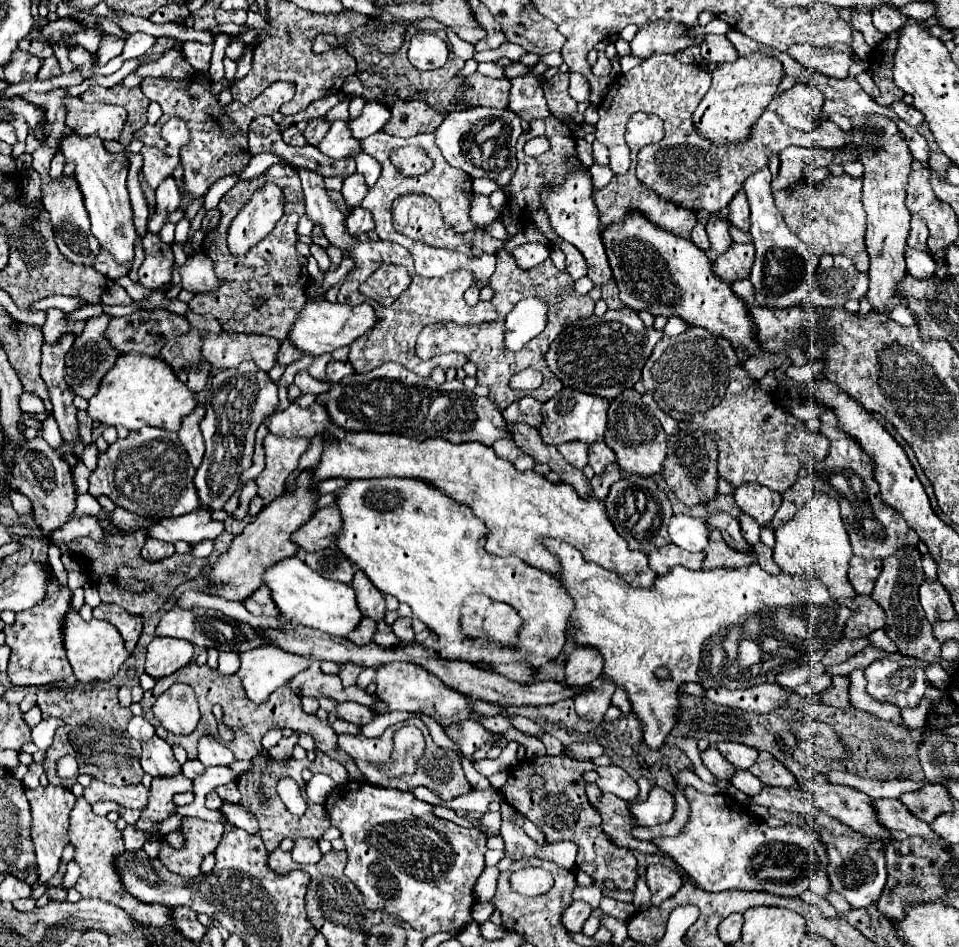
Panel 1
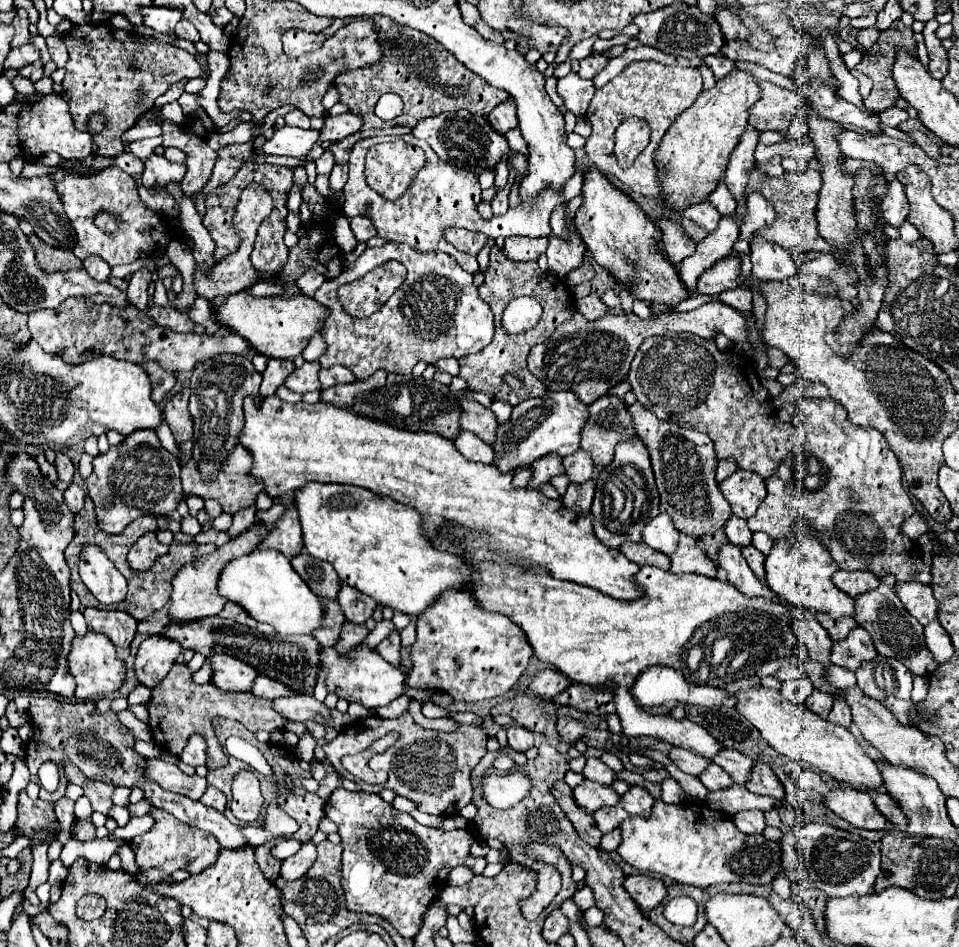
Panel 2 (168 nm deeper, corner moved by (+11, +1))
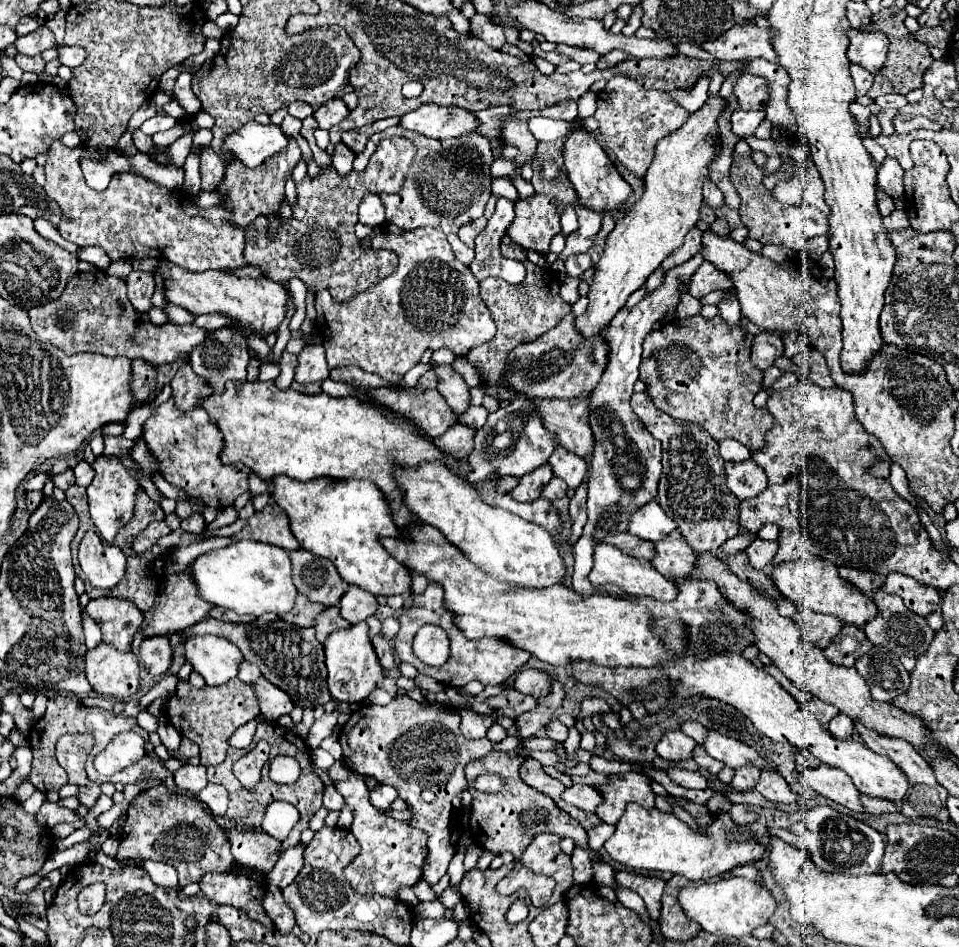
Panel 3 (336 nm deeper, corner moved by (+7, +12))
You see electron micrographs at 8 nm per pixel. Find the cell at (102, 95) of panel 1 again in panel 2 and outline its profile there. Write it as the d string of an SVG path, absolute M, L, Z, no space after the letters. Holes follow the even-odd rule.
M110 21L102 23L86 23L86 25L74 25L64 37L62 37L66 49L68 49L68 65L66 67L66 77L62 83L62 99L70 105L70 115L74 119L74 125L78 131L86 131L92 135L92 155L106 155L106 157L116 157L124 151L122 147L122 133L128 131L142 113L150 111L154 107L154 99L164 94L172 83L180 79L192 79L200 75L200 63L194 55L188 51L182 51L178 47L172 47L168 43L160 41L142 41L138 39L132 31L126 29L116 29ZM94 113L100 113L104 117L104 131L96 133L92 129L84 129Z

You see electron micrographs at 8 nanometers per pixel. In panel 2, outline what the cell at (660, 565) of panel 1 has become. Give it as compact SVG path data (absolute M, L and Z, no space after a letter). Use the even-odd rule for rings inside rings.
M624 541L618 547L630 561L634 561L636 565L650 565L650 567L658 567L658 569L668 569L668 557L660 551L652 551L652 547L646 547L646 543L632 543L632 541Z

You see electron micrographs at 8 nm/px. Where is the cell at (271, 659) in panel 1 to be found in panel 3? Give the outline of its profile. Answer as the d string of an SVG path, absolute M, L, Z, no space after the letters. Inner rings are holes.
M194 636L194 638L188 638L186 658L192 662L194 670L206 680L208 686L220 686L220 684L226 684L228 680L238 678L238 668L244 660L240 656L240 650L232 642L228 642L220 636Z

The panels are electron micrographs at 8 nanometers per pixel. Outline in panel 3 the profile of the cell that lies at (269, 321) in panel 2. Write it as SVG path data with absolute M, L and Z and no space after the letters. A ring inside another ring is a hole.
M166 260L158 262L158 268L164 276L164 288L166 288L166 300L170 300L176 306L182 306L190 310L194 316L200 314L224 314L232 318L236 324L256 332L256 334L276 334L280 324L286 318L288 302L292 300L292 294L286 284L272 282L268 278L238 278L224 274L220 270L206 270L206 272L188 272L176 264L170 264Z

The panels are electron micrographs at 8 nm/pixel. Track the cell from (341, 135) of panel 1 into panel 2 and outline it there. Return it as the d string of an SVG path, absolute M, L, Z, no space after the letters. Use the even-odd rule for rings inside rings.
M284 125L278 131L274 131L272 139L266 139L266 143L256 149L256 155L284 155L284 157L304 157L312 145L318 141L318 131L304 131L292 125Z

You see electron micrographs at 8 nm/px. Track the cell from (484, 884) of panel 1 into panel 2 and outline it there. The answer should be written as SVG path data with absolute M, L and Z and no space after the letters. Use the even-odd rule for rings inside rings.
M460 865L460 867L456 867L456 869L450 871L450 875L448 875L448 885L466 885L472 877L474 877L474 873L472 873L468 867Z

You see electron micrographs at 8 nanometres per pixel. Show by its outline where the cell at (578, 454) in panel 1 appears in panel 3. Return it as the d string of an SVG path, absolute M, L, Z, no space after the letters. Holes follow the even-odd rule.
M542 464L540 468L534 468L532 472L528 472L528 476L520 478L520 484L512 490L512 496L516 500L536 500L544 488L544 484L548 484L552 478L552 468L548 468L548 464Z

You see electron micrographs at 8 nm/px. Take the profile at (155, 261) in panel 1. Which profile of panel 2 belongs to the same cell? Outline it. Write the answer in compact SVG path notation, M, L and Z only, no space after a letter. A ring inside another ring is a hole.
M140 269L132 275L130 283L128 283L128 289L126 289L126 295L128 295L128 301L138 309L138 311L146 311L148 309L148 285L152 281L152 275L148 273L148 269Z

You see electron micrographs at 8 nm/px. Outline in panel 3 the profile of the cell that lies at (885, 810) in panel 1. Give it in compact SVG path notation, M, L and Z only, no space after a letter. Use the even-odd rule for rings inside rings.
M818 766L812 770L804 770L800 774L800 782L808 784L812 790L816 790L820 796L834 800L836 804L842 804L854 812L864 812L860 808L860 792L852 784L852 778L844 774L840 768L832 766Z

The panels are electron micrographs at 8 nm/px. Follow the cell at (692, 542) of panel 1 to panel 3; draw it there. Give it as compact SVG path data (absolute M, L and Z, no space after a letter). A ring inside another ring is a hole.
M656 500L648 502L636 514L632 514L628 524L628 532L650 542L662 540L674 530L676 530L676 522L672 522L672 518L660 508L660 504L656 504Z

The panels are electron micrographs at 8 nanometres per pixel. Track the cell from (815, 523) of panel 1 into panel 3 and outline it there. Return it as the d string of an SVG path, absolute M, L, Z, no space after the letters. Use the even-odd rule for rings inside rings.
M810 554L806 560L790 560L772 570L774 586L782 592L784 598L792 600L802 610L814 610L838 616L842 622L864 626L870 618L876 616L876 604L872 598L866 598L856 586L848 584L838 576L836 564Z

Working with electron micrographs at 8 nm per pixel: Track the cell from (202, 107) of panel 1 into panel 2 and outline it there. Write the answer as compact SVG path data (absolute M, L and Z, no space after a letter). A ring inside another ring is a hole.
M174 121L162 123L164 147L180 147L186 153L188 173L182 183L186 195L198 193L210 179L212 167L216 163L216 151L206 145L206 139L200 139L186 123L178 125Z

